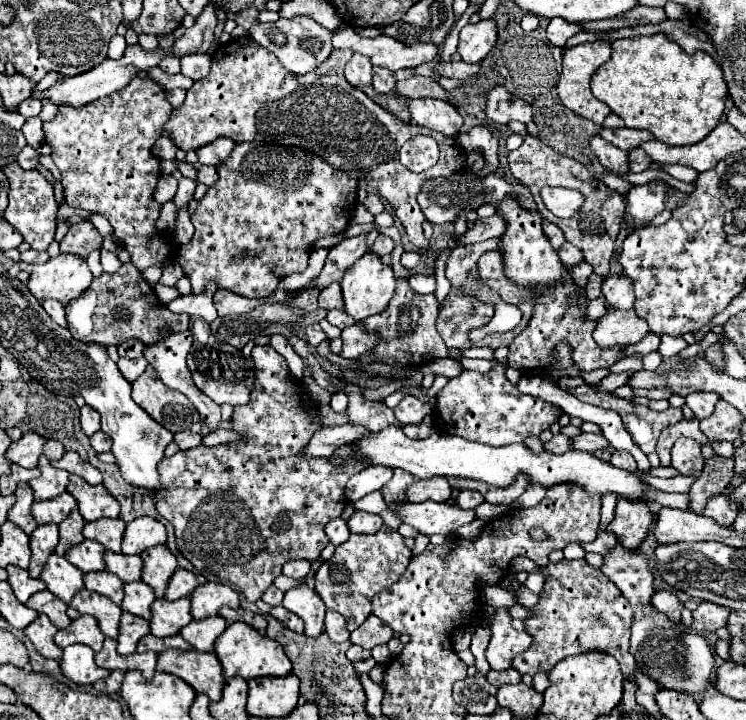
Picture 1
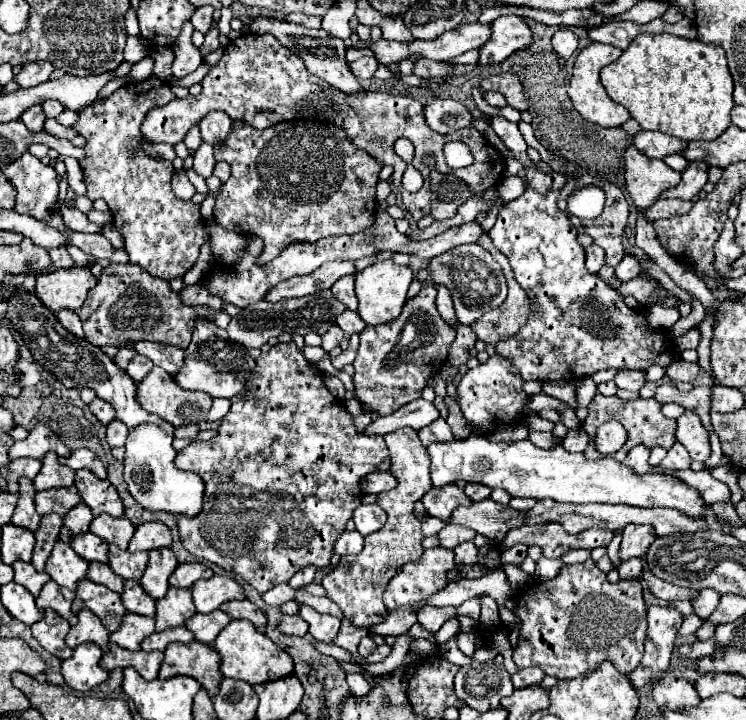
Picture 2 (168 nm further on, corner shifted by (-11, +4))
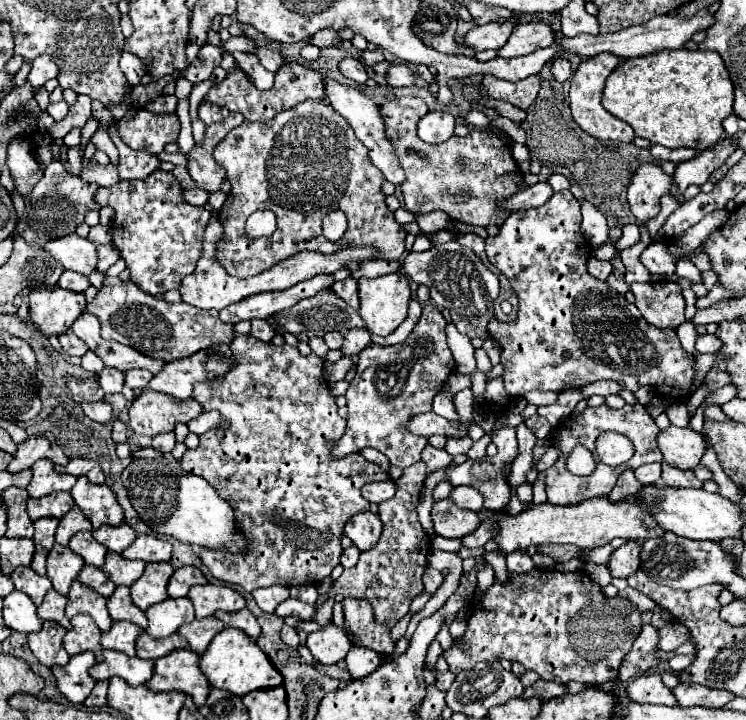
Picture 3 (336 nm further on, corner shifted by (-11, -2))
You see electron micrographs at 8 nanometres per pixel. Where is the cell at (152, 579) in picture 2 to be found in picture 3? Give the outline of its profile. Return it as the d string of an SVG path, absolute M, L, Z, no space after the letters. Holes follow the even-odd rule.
M148 562L140 580L130 588L132 600L140 610L146 610L152 604L158 604L168 598L166 584L172 576L174 568L168 562Z

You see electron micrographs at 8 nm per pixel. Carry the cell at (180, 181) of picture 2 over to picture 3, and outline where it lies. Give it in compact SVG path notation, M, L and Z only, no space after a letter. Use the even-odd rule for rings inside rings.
M194 188L194 190L184 190L182 192L184 200L188 200L190 204L198 204L198 206L204 206L208 202L208 192L200 190L200 188Z

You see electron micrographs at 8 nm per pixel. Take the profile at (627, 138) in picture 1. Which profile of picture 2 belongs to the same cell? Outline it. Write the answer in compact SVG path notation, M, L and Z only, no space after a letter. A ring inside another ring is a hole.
M640 132L634 138L634 146L648 158L664 158L668 154L680 154L686 148L686 142L662 132Z

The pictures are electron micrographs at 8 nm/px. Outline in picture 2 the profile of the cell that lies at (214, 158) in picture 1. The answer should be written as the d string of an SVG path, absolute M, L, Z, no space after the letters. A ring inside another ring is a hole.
M208 112L204 116L204 120L200 120L202 140L208 140L208 144L212 144L212 146L220 144L220 140L224 140L224 136L228 136L230 124L232 124L232 120L226 112Z

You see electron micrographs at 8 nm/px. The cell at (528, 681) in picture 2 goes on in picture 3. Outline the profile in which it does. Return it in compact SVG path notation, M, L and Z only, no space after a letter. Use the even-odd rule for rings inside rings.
M536 680L536 684L524 688L524 698L540 698L540 700L548 700L548 698L554 698L554 696L562 696L566 690L562 684L556 684L556 682L544 682L544 680Z

